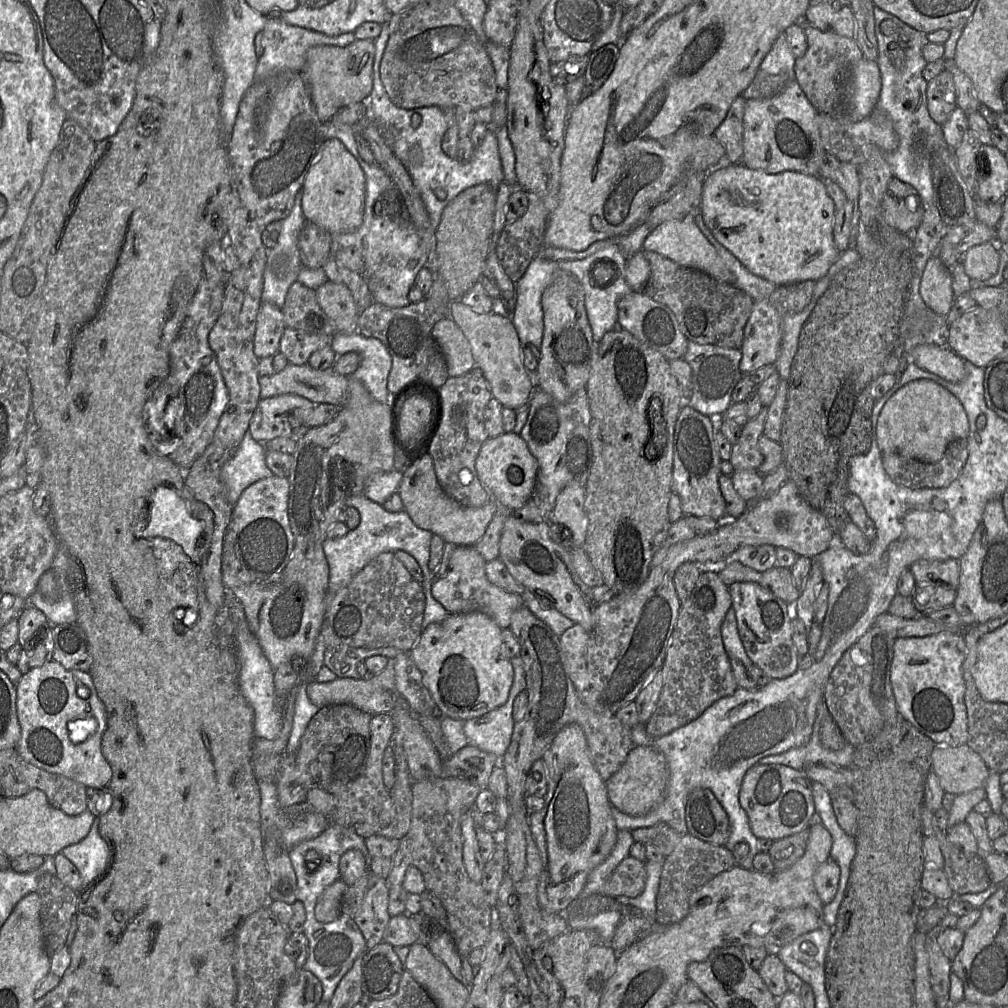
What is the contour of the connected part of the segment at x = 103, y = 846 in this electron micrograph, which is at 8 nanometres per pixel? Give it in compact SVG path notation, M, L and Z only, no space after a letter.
M95 817L88 835L61 851L77 867L84 885L91 885L104 872L110 861L111 848L101 836L99 824L99 817Z

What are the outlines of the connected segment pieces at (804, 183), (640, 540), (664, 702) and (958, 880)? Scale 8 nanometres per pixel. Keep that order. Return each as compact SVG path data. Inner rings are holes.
M726 157L726 161L723 161L722 165L714 168L713 170L711 170L707 174L707 177L706 177L704 184L703 184L702 196L701 196L701 206L700 206L700 212L702 214L703 220L705 222L706 226L712 232L715 239L721 245L723 245L727 250L729 250L751 273L753 273L757 276L760 276L760 277L762 277L766 280L769 280L770 282L774 283L777 286L785 285L785 284L791 284L791 283L800 282L800 281L806 281L806 280L817 281L817 280L823 278L824 276L826 276L829 268L835 262L835 260L838 258L838 256L840 254L839 250L837 249L837 247L834 243L834 238L833 238L833 226L834 226L835 211L836 211L836 209L835 209L834 201L828 195L827 189L826 189L826 186L825 186L825 182L820 177L807 175L807 174L803 174L803 173L795 172L795 171L783 171L783 172L779 172L779 173L767 173L767 172L762 171L762 170L751 169L749 167L742 165L741 163L739 163L739 164L728 163L727 157Z
M619 327L607 332L598 343L595 363L585 388L590 409L589 435L593 463L584 486L584 510L588 528L582 549L593 567L600 572L604 585L611 588L617 596L626 592L636 592L647 580L652 558L668 536L669 527L672 525L668 517L668 504L673 494L671 484L674 430L680 410L688 401L683 400L669 361L657 350ZM653 419L660 426L663 422L666 425L667 441L660 455L653 451ZM644 445L654 454L651 455L652 458L647 458L643 453Z
M703 566L695 589L681 606L671 636L662 667L662 691L656 709L645 726L651 737L659 738L687 725L716 701L733 695L739 688L721 635L723 621L731 608L728 586L721 580L717 569Z
M925 804L922 807L922 824L925 837L938 839L945 859L943 870L955 895L980 893L992 885L991 877L981 854L966 856L936 823L935 812Z

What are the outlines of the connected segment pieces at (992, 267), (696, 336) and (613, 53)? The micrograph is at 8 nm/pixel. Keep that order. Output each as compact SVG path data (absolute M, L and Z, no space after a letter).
M996 242L972 246L964 254L962 263L966 274L975 283L983 283L996 274L1000 263L1000 248Z
M644 249L641 251L650 264L650 277L643 292L654 301L666 305L674 313L689 341L740 349L744 327L755 302L749 294L703 271L675 263L657 252Z
M607 44L588 55L584 73L588 94L596 92L611 75L619 57L618 44Z

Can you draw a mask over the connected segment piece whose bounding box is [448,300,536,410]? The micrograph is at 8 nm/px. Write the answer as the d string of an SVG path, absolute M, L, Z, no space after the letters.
M460 300L451 302L448 316L463 331L471 345L475 366L480 368L488 381L492 396L500 403L513 410L529 403L536 388L534 377L524 367L522 344L517 335L511 316L495 313L477 313Z

